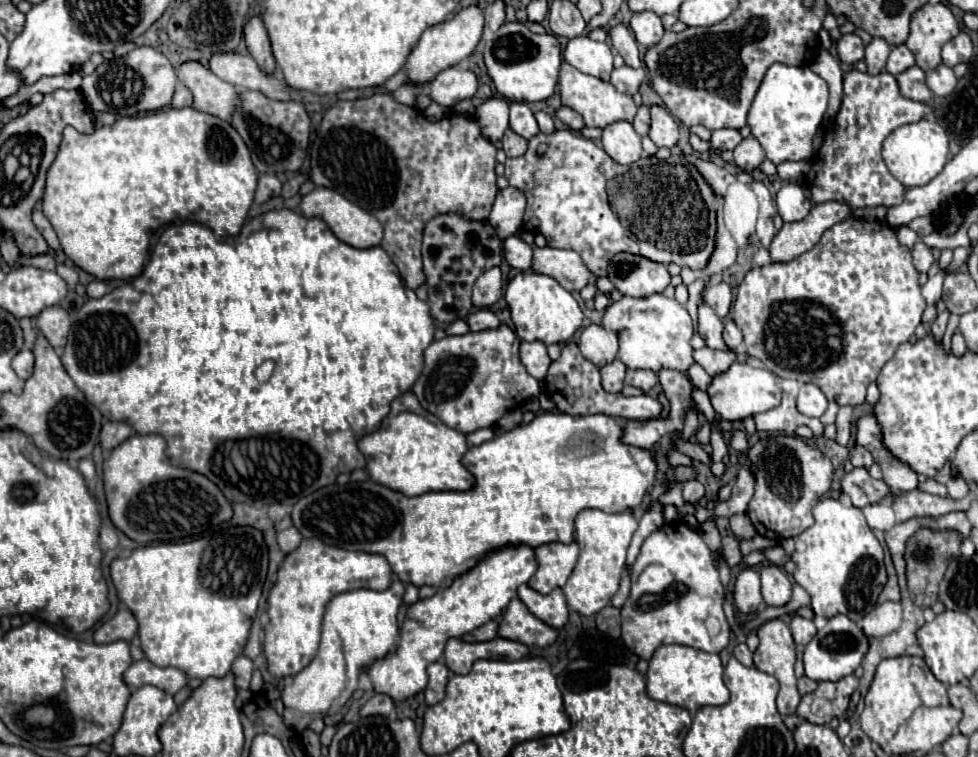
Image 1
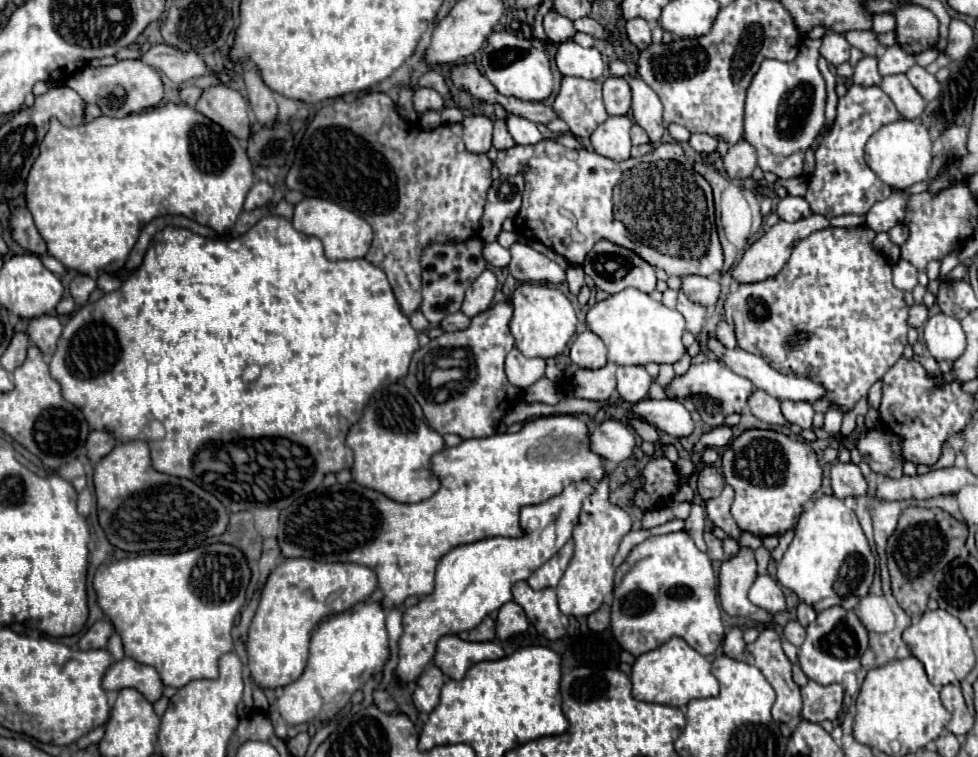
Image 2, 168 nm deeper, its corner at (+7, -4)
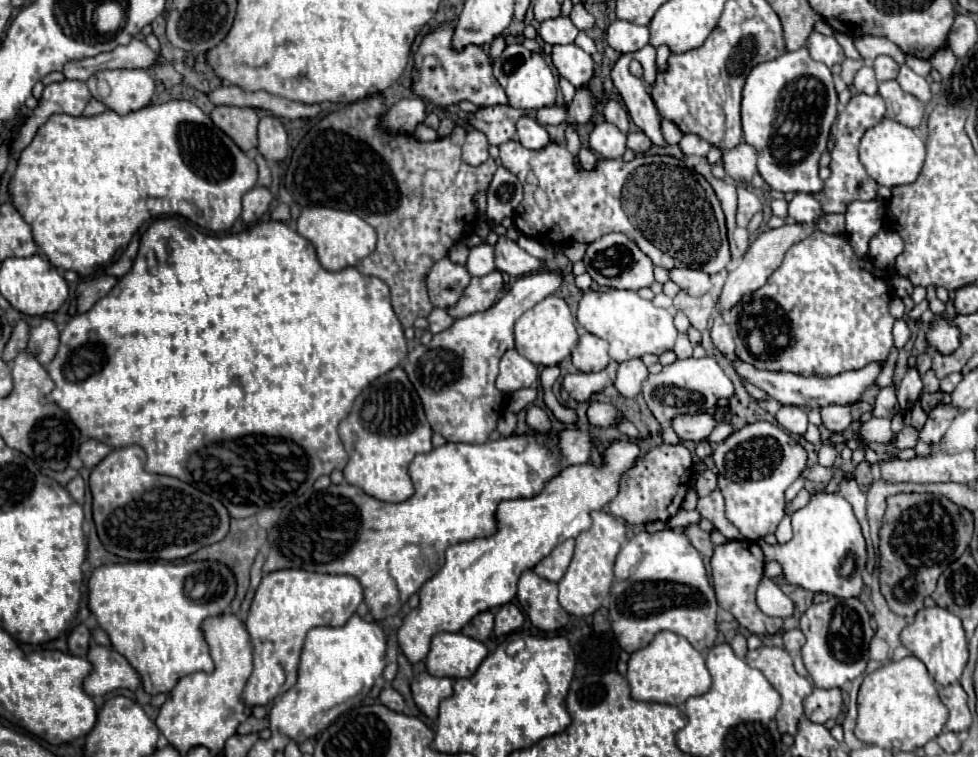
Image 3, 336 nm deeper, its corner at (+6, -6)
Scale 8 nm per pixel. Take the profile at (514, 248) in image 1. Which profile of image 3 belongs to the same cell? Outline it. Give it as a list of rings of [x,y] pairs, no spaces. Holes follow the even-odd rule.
[[[481,244],[469,250],[469,258],[465,262],[465,268],[471,276],[485,276],[489,272],[495,270],[495,262],[493,262],[493,246],[489,244]]]

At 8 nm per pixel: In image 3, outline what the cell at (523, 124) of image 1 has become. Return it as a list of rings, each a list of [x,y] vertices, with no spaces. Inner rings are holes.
[[[523,116],[523,118],[517,122],[517,138],[519,138],[519,142],[521,142],[525,148],[529,148],[529,150],[545,148],[545,146],[551,142],[547,130],[545,130],[539,122],[535,122],[535,120],[527,118],[527,116]]]

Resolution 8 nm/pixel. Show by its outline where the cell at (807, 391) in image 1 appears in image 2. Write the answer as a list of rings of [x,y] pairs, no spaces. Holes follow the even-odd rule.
[[[784,400],[782,402],[782,412],[784,418],[790,424],[796,424],[800,428],[812,428],[812,418],[814,418],[814,408],[810,402],[792,402]]]

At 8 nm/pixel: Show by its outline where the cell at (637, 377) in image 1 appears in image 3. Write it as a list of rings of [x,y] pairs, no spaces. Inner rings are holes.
[[[631,358],[619,364],[615,388],[625,398],[635,398],[641,392],[641,382],[647,378],[647,366],[641,362],[641,358]]]

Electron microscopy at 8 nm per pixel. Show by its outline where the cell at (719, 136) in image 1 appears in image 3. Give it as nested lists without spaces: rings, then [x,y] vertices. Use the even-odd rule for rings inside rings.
[[[685,134],[679,142],[679,148],[685,156],[707,156],[709,152],[709,142],[705,142],[703,138],[697,138],[695,134]]]

